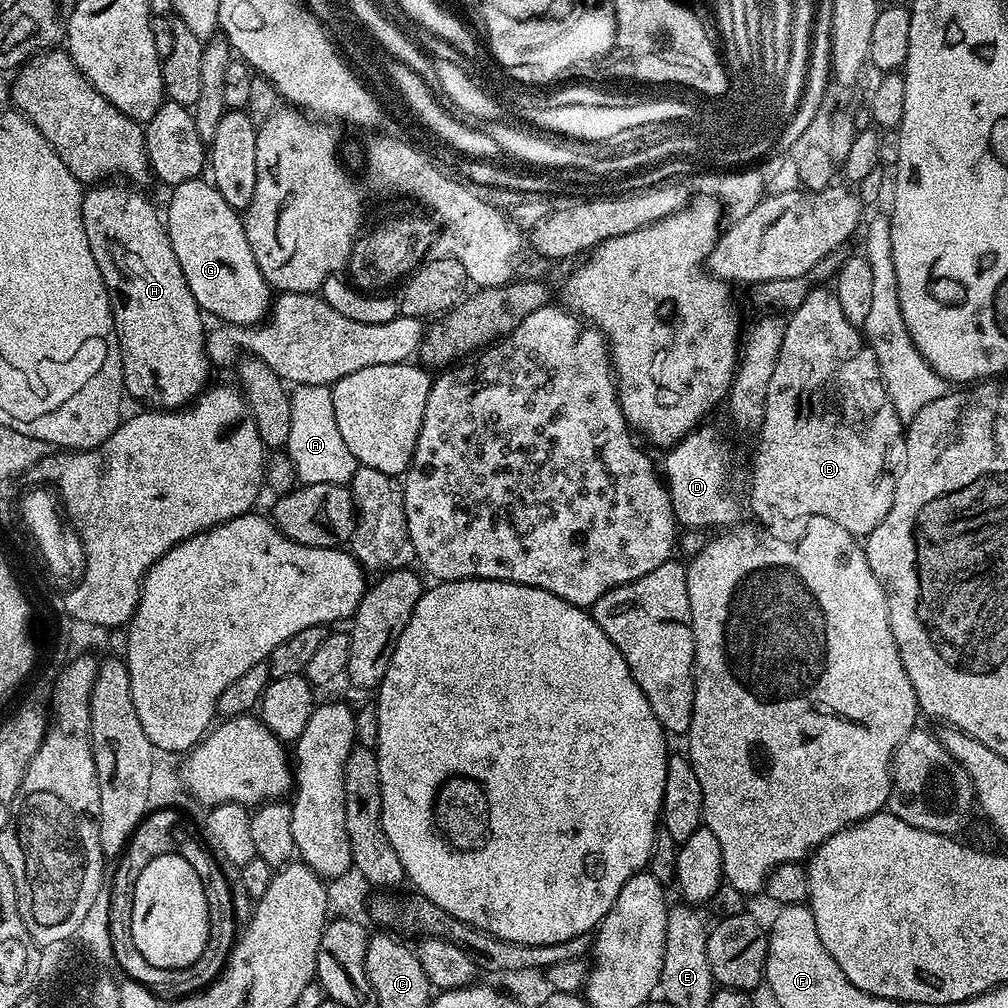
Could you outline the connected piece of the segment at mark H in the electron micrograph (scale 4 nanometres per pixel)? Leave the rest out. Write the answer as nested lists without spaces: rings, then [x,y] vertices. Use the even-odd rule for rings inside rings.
[[[100,182],[95,186],[89,187],[84,193],[84,201],[82,202],[82,222],[86,226],[86,238],[90,242],[90,254],[94,254],[94,262],[98,262],[98,270],[102,270],[102,278],[106,282],[108,287],[108,297],[112,303],[112,317],[114,318],[114,326],[116,327],[116,333],[118,334],[118,342],[120,343],[120,353],[122,354],[122,366],[124,367],[124,391],[129,397],[132,396],[136,400],[141,400],[141,405],[147,406],[152,410],[179,410],[192,403],[201,392],[205,391],[209,387],[210,381],[208,381],[208,371],[210,371],[210,365],[208,363],[208,355],[204,349],[204,341],[206,339],[206,327],[204,328],[204,320],[206,321],[205,313],[201,312],[198,302],[194,298],[194,294],[190,294],[190,286],[186,286],[186,274],[182,274],[182,266],[178,266],[178,258],[174,258],[174,246],[170,246],[170,238],[168,237],[168,230],[165,221],[156,213],[156,208],[139,192],[139,187],[133,186],[128,182],[120,182],[124,184],[108,184],[112,182]]]

